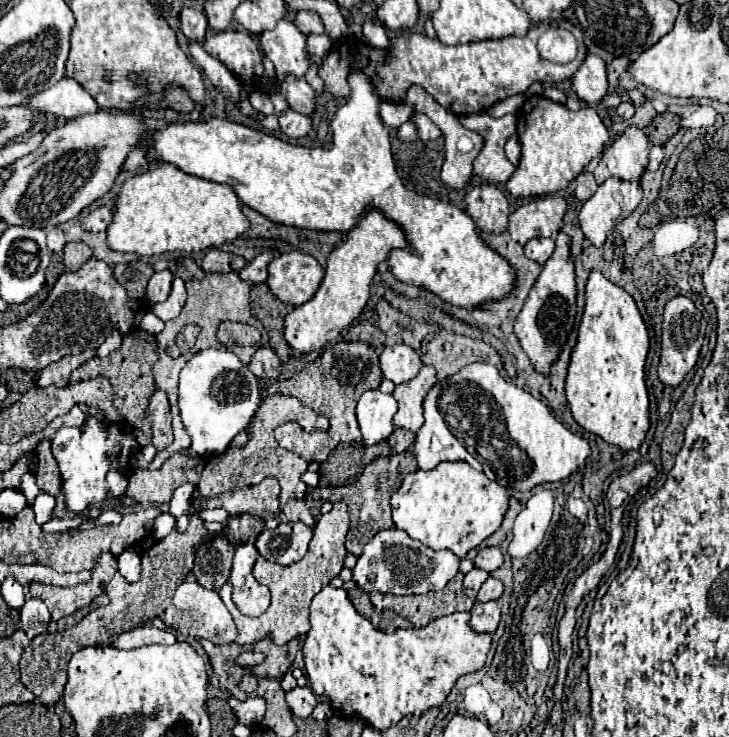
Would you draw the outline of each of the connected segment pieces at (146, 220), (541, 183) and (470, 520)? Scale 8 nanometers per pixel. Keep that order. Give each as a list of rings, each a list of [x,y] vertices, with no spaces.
[[[157,163],[151,171],[127,179],[115,199],[115,217],[107,227],[107,245],[113,251],[161,255],[165,251],[199,253],[235,241],[249,229],[241,201],[231,185],[205,181],[179,171],[175,165]]]
[[[529,97],[515,117],[521,161],[507,181],[507,191],[513,197],[541,197],[567,189],[567,185],[585,171],[587,163],[603,153],[609,141],[607,127],[591,107],[571,111],[545,97]]]
[[[443,461],[431,471],[409,473],[393,493],[391,509],[395,527],[403,529],[411,539],[435,551],[449,549],[457,557],[465,557],[499,529],[509,509],[509,493],[465,461]]]

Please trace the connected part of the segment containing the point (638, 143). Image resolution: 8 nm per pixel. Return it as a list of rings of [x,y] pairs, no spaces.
[[[639,127],[625,129],[625,133],[609,149],[605,149],[597,169],[593,171],[595,181],[599,185],[609,177],[637,181],[647,167],[649,147],[651,145],[643,129]]]

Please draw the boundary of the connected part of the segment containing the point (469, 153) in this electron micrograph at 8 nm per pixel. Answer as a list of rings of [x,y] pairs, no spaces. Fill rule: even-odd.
[[[411,85],[405,93],[405,99],[403,99],[405,105],[413,107],[415,111],[419,113],[425,113],[443,133],[445,137],[445,163],[441,167],[441,179],[443,183],[447,183],[451,189],[465,189],[473,177],[473,159],[479,155],[479,149],[483,147],[483,139],[479,137],[479,133],[471,133],[469,129],[465,129],[459,119],[447,111],[445,107],[441,107],[423,87],[419,85]]]

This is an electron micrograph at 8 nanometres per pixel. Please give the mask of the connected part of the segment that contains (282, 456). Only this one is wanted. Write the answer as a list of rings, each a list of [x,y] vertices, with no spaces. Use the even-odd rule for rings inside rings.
[[[267,397],[265,403],[259,407],[255,421],[251,425],[249,443],[243,449],[227,449],[225,453],[211,457],[203,469],[201,481],[199,481],[199,497],[201,499],[211,499],[211,497],[219,497],[221,493],[229,493],[235,489],[243,489],[247,485],[257,485],[261,483],[265,477],[275,477],[281,485],[281,505],[285,509],[285,513],[289,513],[289,521],[303,521],[305,525],[313,527],[313,515],[305,505],[305,495],[307,495],[307,485],[301,483],[301,475],[307,471],[309,463],[305,459],[301,459],[299,455],[281,449],[275,443],[273,431],[287,423],[287,421],[297,421],[303,429],[307,431],[315,431],[315,429],[327,429],[327,419],[319,417],[313,409],[307,409],[299,399],[295,397]]]

